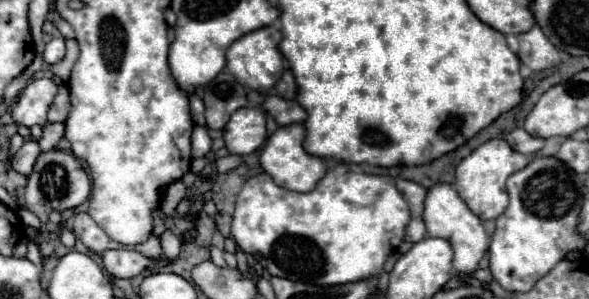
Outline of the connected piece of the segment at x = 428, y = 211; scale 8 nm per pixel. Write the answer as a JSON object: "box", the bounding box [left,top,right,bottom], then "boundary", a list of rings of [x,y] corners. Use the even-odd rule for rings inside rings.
{"box":[423,183,489,275],"boundary":[[[439,183],[427,191],[423,219],[425,219],[427,231],[431,237],[441,237],[451,243],[451,247],[455,251],[453,269],[463,275],[475,273],[479,267],[479,261],[483,259],[485,251],[489,249],[489,237],[481,225],[481,219],[471,213],[471,209],[461,201],[461,197],[457,197],[457,191],[453,189],[453,185]]]}

